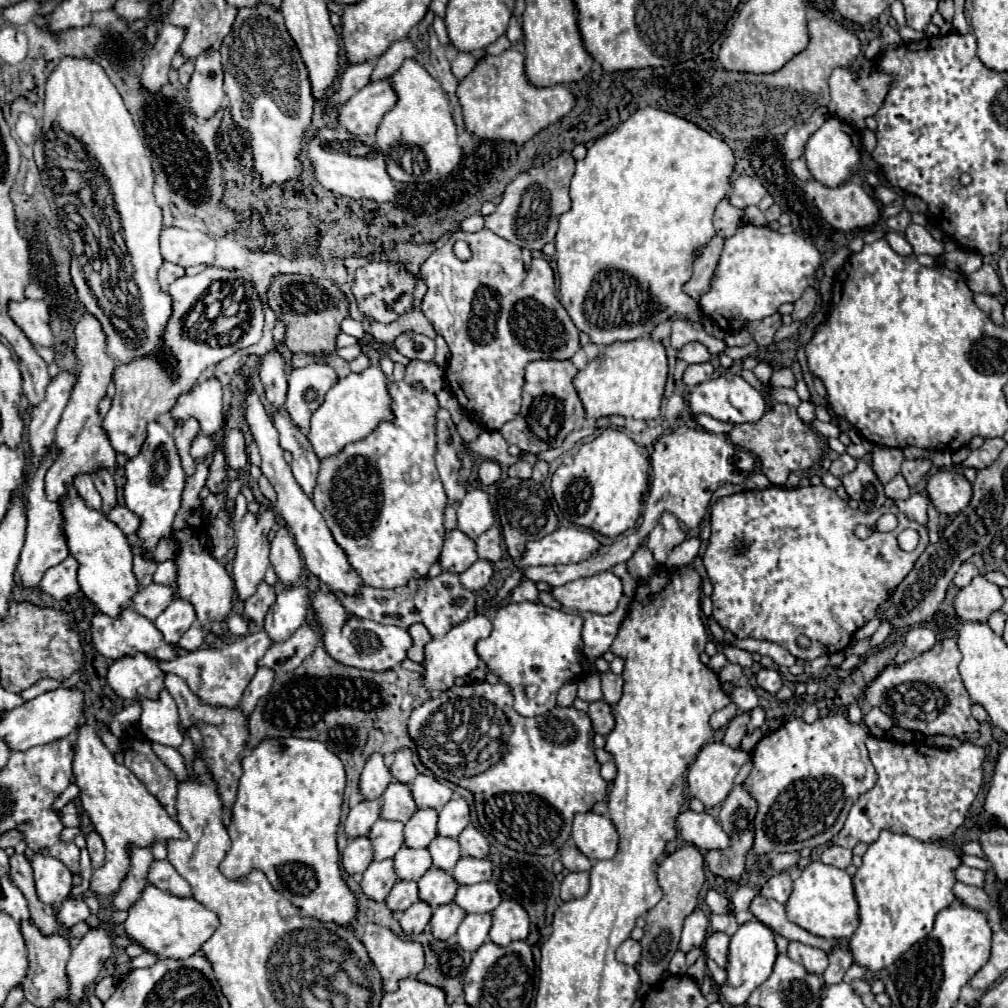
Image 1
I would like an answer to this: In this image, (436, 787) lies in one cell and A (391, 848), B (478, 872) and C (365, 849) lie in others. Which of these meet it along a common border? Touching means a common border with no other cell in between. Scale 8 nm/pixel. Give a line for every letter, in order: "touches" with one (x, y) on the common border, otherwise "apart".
A: apart
B: apart
C: apart

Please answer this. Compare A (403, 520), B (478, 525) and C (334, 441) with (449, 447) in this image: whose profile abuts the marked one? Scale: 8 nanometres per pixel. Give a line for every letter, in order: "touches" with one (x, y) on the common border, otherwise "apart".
A: touches (435, 454)
B: touches (463, 496)
C: apart

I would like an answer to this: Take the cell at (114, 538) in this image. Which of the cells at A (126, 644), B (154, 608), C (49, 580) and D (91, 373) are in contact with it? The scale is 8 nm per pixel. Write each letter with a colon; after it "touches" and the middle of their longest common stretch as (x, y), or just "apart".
A: touches (110, 615)
B: touches (132, 596)
C: touches (76, 571)
D: touches (64, 490)

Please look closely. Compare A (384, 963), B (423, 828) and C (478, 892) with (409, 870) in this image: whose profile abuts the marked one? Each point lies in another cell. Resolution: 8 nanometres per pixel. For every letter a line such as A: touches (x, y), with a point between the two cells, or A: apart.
A: apart
B: touches (414, 848)
C: apart

